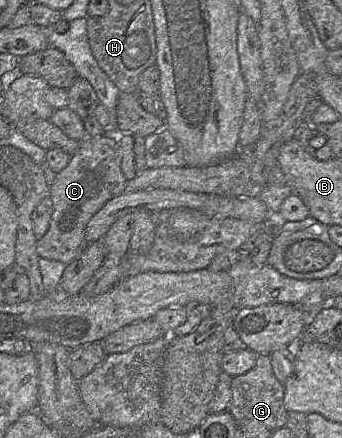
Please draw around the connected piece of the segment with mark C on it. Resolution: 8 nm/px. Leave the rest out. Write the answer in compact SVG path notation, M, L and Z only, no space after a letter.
M106 129L102 136L85 137L78 150L71 155L69 164L56 174L50 187L49 197L53 204L53 213L46 234L37 240L36 251L39 257L54 261L60 261L66 265L75 260L87 247L85 230L90 219L101 210L104 205L115 197L126 192L127 179L121 169L120 147L118 135L113 129Z

